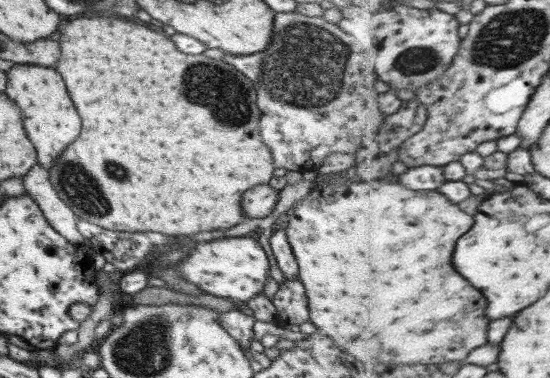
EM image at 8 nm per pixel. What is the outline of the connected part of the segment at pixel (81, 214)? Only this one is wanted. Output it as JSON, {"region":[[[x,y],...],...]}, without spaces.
{"region":[[[104,17],[77,18],[63,26],[57,44],[61,58],[54,69],[63,78],[69,98],[77,108],[77,114],[81,118],[81,132],[77,140],[73,140],[73,144],[69,144],[67,150],[63,150],[61,158],[57,158],[57,162],[53,162],[53,166],[47,171],[55,194],[71,209],[76,218],[86,220],[105,230],[159,232],[167,236],[179,236],[179,234],[189,236],[195,232],[205,232],[215,228],[231,228],[241,222],[241,206],[239,206],[241,194],[258,184],[267,184],[269,178],[273,176],[274,169],[269,149],[259,140],[257,134],[259,110],[255,106],[255,88],[243,74],[239,74],[234,66],[222,59],[215,60],[202,54],[191,56],[181,54],[167,36],[141,26],[136,19],[128,22],[127,19],[114,20]]]}

